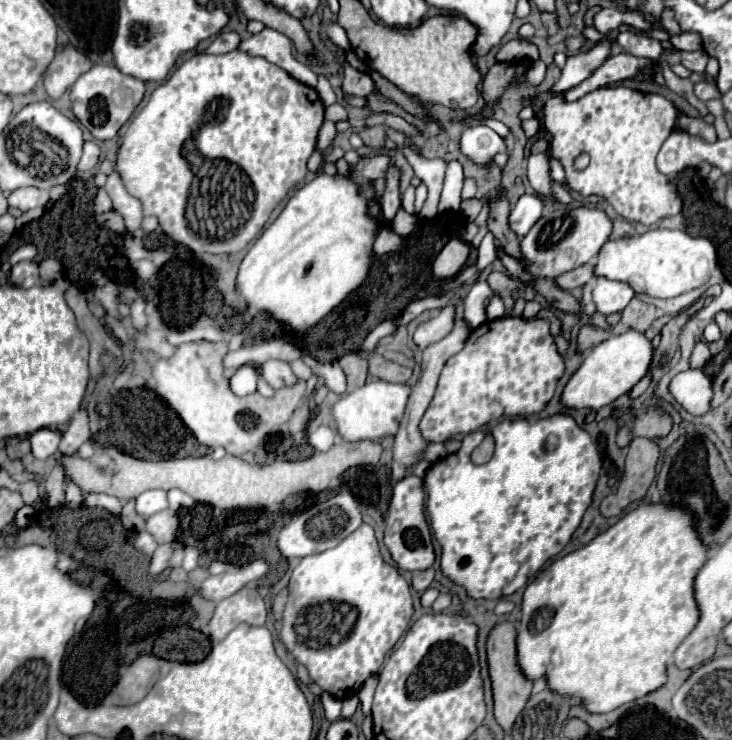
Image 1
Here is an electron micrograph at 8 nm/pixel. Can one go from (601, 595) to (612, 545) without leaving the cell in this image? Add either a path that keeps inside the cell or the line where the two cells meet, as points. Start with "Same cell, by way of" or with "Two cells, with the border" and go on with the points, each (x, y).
Same cell, by way of (597, 581)

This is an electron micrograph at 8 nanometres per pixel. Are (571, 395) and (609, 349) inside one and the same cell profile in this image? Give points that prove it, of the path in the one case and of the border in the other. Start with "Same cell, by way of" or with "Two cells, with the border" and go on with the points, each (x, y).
Same cell, by way of (572, 395)

